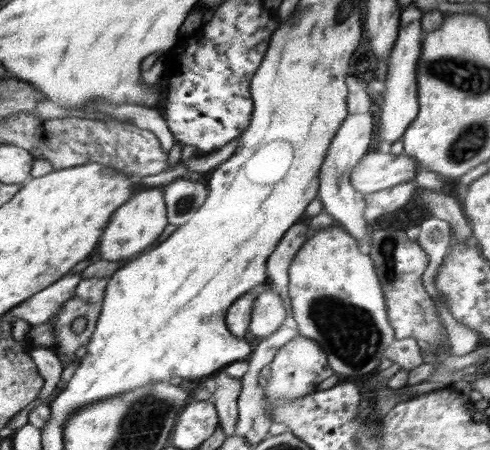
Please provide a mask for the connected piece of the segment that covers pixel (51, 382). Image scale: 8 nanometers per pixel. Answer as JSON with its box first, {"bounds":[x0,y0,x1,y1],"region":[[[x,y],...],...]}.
{"bounds":[29,346,64,399],"region":[[[39,346],[31,348],[29,356],[34,361],[40,376],[44,379],[44,386],[37,399],[49,398],[61,380],[64,365],[50,347]]]}

